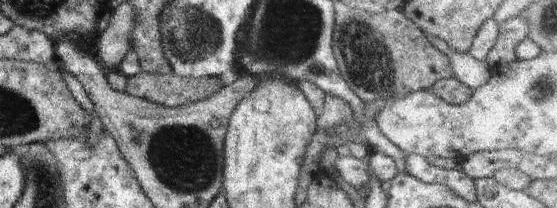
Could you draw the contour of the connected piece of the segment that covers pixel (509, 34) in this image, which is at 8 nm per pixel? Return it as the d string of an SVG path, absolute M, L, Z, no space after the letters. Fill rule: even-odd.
M522 17L507 19L499 25L500 31L496 45L488 53L486 64L489 68L506 68L517 60L516 47L527 37L528 21Z

